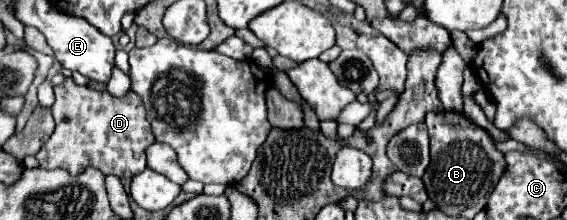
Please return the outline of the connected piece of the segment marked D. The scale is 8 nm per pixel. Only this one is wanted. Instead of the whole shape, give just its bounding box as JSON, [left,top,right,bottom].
[36,78,154,178]

